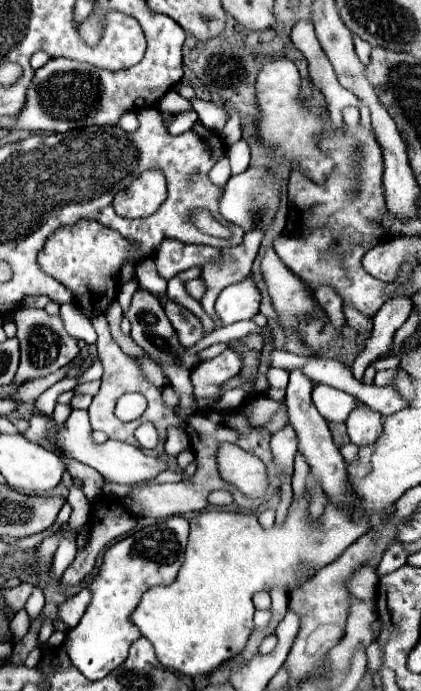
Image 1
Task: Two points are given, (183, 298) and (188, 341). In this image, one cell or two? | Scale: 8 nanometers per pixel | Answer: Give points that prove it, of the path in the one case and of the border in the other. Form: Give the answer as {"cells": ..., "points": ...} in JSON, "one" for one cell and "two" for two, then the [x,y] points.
{"cells":"two","points":[[169,300],[181,304],[181,306],[193,312],[197,318],[200,318],[205,326],[205,335]]}

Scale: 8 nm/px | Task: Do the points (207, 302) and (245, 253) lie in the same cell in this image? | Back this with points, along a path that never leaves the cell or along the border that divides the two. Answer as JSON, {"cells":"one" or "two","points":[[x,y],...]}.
{"cells":"one","points":[[237,264]]}

